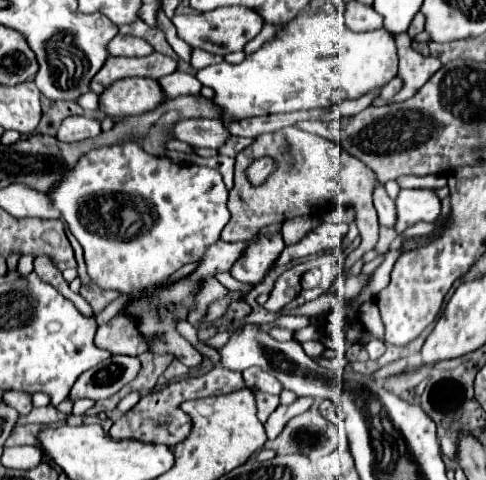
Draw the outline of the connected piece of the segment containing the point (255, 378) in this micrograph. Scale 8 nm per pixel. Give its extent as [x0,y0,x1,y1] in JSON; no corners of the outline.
[242,367,284,395]

